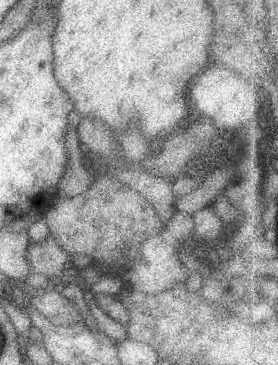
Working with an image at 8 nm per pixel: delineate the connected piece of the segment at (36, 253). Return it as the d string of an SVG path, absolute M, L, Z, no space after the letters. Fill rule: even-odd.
M48 233L40 242L27 244L26 260L30 265L30 274L44 275L47 280L65 272L69 267L67 252Z

